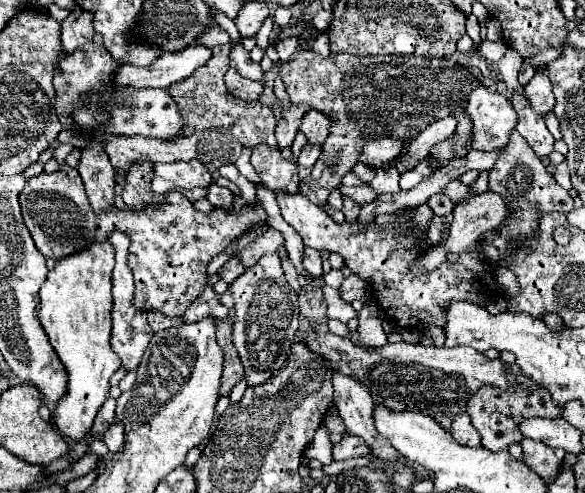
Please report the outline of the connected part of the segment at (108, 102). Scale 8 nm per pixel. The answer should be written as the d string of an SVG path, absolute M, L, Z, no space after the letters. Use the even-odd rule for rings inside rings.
M86 42L82 48L66 54L54 66L54 88L56 88L56 114L62 122L64 130L88 130L88 140L96 144L104 144L104 136L148 136L158 140L176 140L184 130L184 120L174 98L162 88L138 88L128 90L126 86L118 86L114 82L120 62L104 48L94 42ZM98 106L110 118L104 124L96 124L92 128L82 128L74 122L72 112Z

